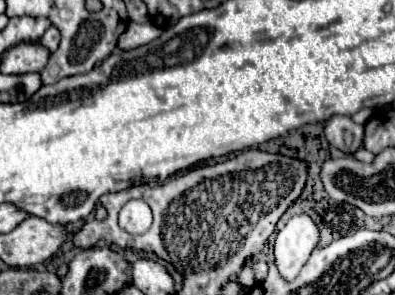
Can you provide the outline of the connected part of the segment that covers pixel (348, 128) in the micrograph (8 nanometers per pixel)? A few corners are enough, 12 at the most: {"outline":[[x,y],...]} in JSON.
{"outline":[[346,115],[324,123],[324,137],[342,153],[362,147],[364,125]]}

